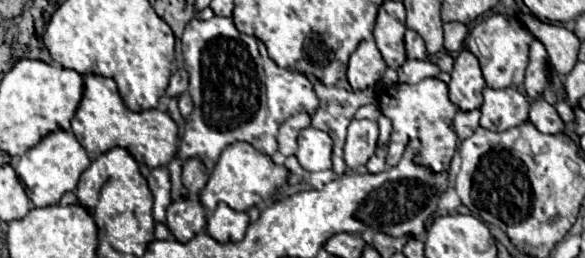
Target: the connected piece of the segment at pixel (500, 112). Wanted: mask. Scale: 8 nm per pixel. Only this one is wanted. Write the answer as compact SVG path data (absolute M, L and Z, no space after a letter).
M484 88L484 104L480 108L482 118L480 126L494 132L504 132L508 128L520 126L528 120L530 104L524 94L516 88L502 88L492 90Z

